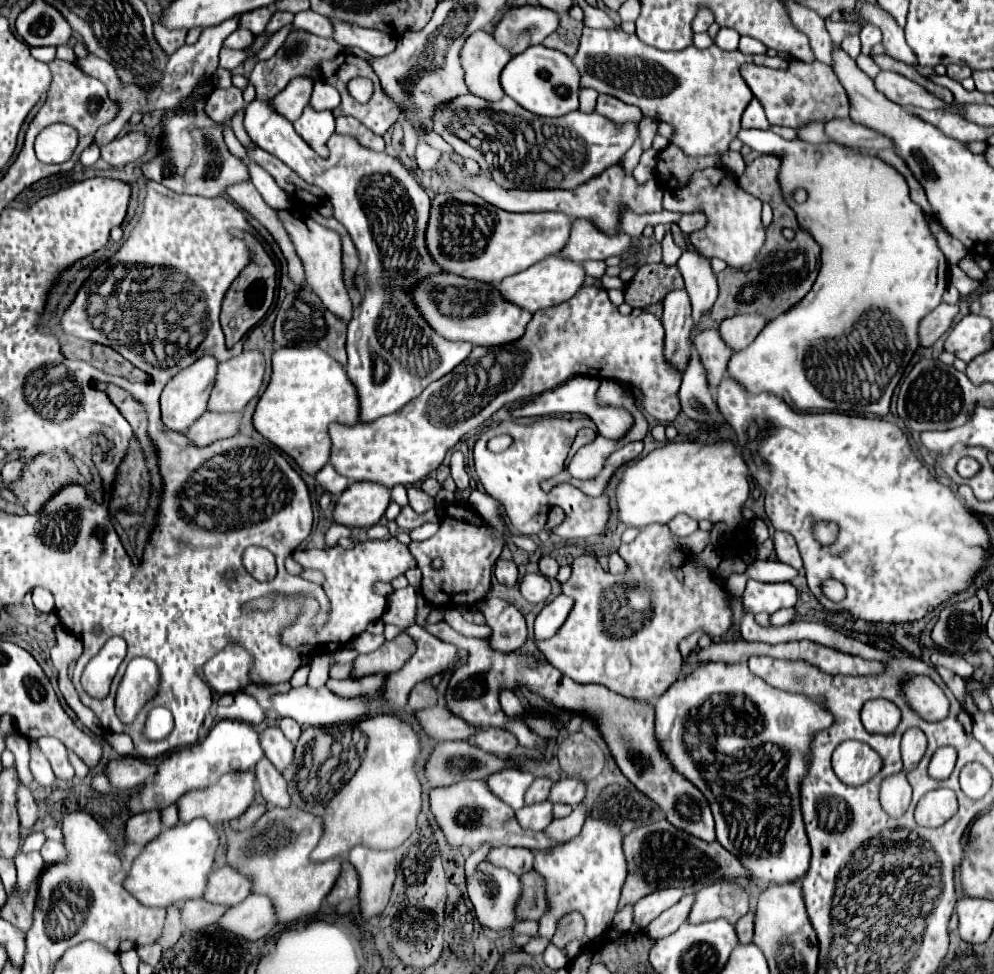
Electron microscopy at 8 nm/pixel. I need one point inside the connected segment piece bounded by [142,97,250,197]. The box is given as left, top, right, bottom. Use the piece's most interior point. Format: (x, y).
(194, 158)

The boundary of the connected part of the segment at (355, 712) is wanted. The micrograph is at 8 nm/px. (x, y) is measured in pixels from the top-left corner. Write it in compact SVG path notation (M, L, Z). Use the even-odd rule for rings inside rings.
M308 685L298 687L298 689L290 689L288 693L274 693L272 695L272 707L274 707L278 717L290 717L296 723L300 723L302 727L310 727L310 725L328 727L328 725L342 723L342 721L354 721L354 719L360 719L362 715L366 715L366 711L368 711L364 701L340 699L340 697L334 697L326 687L312 689Z

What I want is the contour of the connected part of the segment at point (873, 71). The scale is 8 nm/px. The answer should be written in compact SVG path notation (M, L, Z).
M860 53L858 59L856 59L856 65L858 65L866 75L870 75L870 77L876 77L876 75L880 73L880 67L874 63L874 59L872 59L870 55Z

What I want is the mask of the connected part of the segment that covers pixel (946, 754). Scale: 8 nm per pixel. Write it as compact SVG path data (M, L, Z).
M944 746L938 749L928 765L928 773L934 779L948 779L956 763L957 753L951 746Z

